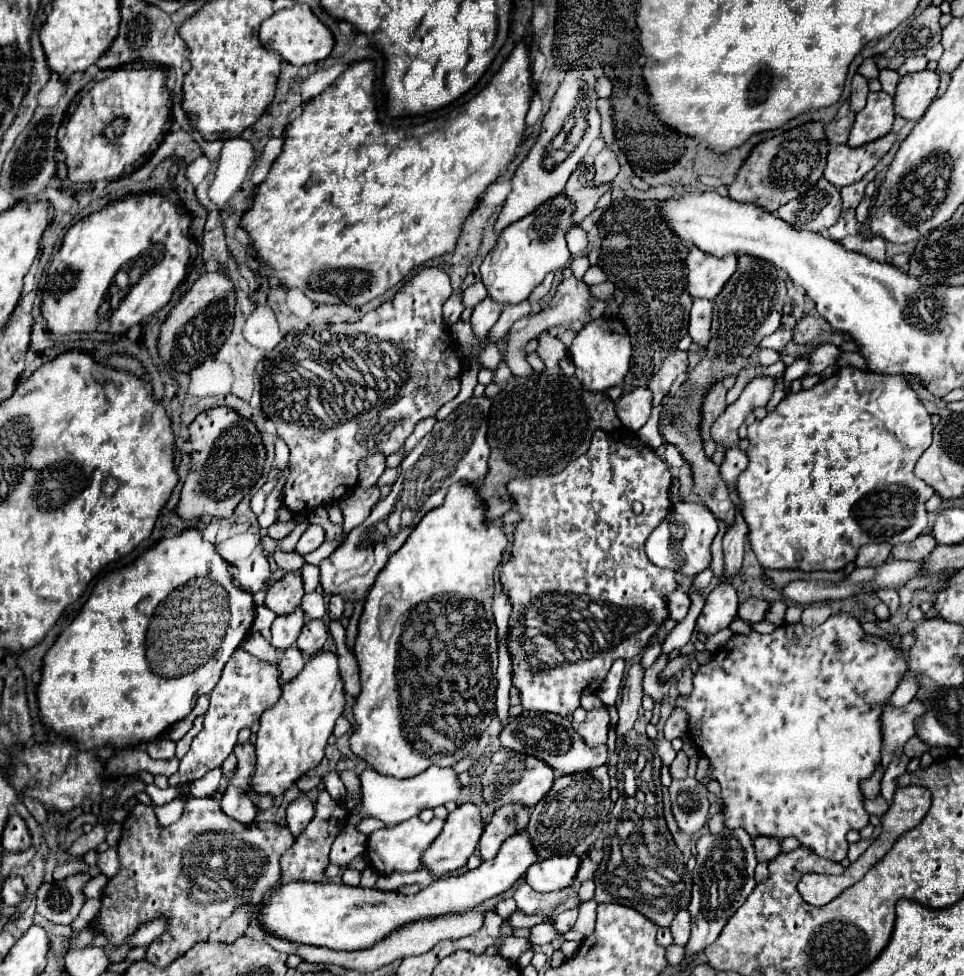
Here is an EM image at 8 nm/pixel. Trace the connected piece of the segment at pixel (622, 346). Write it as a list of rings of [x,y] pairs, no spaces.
[[[600,317],[586,323],[574,337],[572,345],[568,347],[568,355],[576,365],[576,377],[580,379],[584,389],[606,391],[614,385],[620,385],[630,369],[630,355],[632,355],[626,325],[620,319],[608,319],[608,317]]]

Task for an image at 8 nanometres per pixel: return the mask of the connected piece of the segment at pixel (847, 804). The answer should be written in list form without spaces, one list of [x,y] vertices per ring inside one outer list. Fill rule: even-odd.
[[[836,613],[830,615],[822,625],[818,627],[804,627],[802,623],[792,623],[792,625],[780,625],[774,629],[774,635],[760,635],[760,633],[750,633],[750,635],[732,635],[730,641],[722,651],[718,651],[712,661],[706,665],[700,665],[698,671],[694,673],[694,689],[690,695],[678,697],[672,707],[680,707],[688,713],[688,731],[696,747],[702,751],[700,755],[708,759],[708,777],[718,781],[722,787],[720,799],[722,799],[722,813],[724,813],[724,827],[726,829],[746,829],[746,833],[754,837],[774,837],[774,839],[788,839],[796,837],[802,847],[814,851],[820,857],[826,857],[834,863],[840,863],[846,859],[848,853],[848,843],[846,843],[846,833],[850,829],[860,831],[862,827],[868,825],[868,811],[864,809],[864,795],[860,789],[860,783],[868,779],[876,765],[882,759],[882,711],[884,707],[890,705],[890,697],[898,683],[906,675],[906,659],[904,655],[890,647],[886,641],[868,635],[862,629],[862,623],[850,615],[850,613]]]

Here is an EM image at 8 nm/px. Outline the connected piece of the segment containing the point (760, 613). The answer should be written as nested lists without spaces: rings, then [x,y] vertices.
[[[750,597],[750,599],[746,599],[744,603],[740,603],[740,607],[738,607],[738,617],[744,619],[744,621],[748,621],[748,623],[762,621],[768,609],[770,609],[770,603],[768,603],[768,601]]]

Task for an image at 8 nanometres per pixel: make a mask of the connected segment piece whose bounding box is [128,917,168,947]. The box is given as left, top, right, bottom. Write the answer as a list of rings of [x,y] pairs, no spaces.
[[[164,917],[154,919],[154,921],[142,925],[142,927],[128,939],[128,943],[130,943],[132,947],[146,947],[146,945],[150,945],[156,937],[160,937],[160,935],[166,931],[166,927],[168,927],[168,921],[166,921]]]

